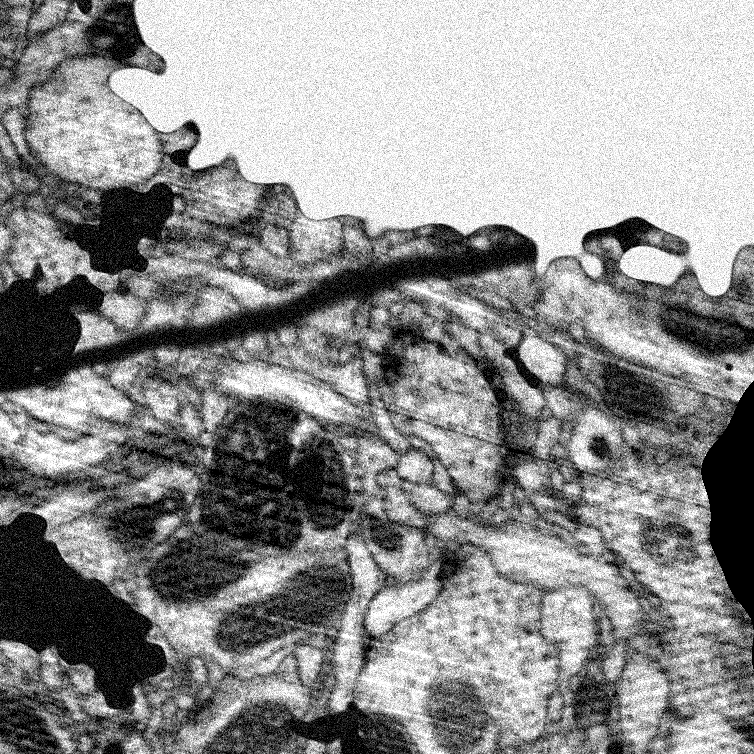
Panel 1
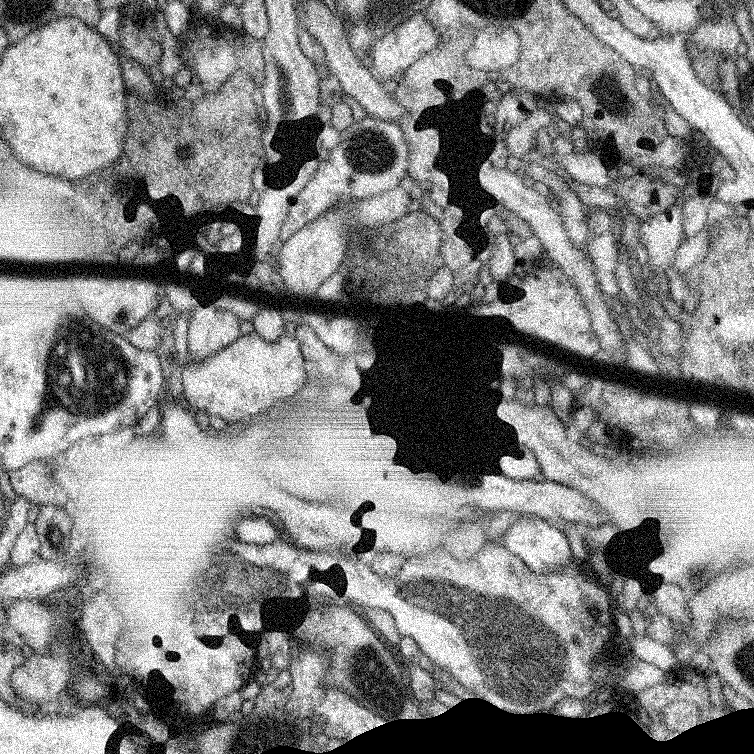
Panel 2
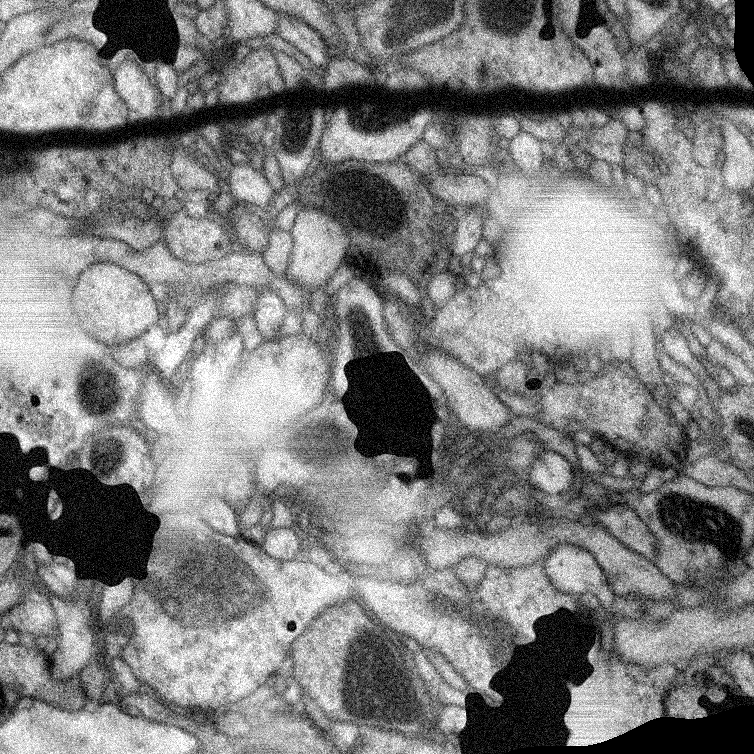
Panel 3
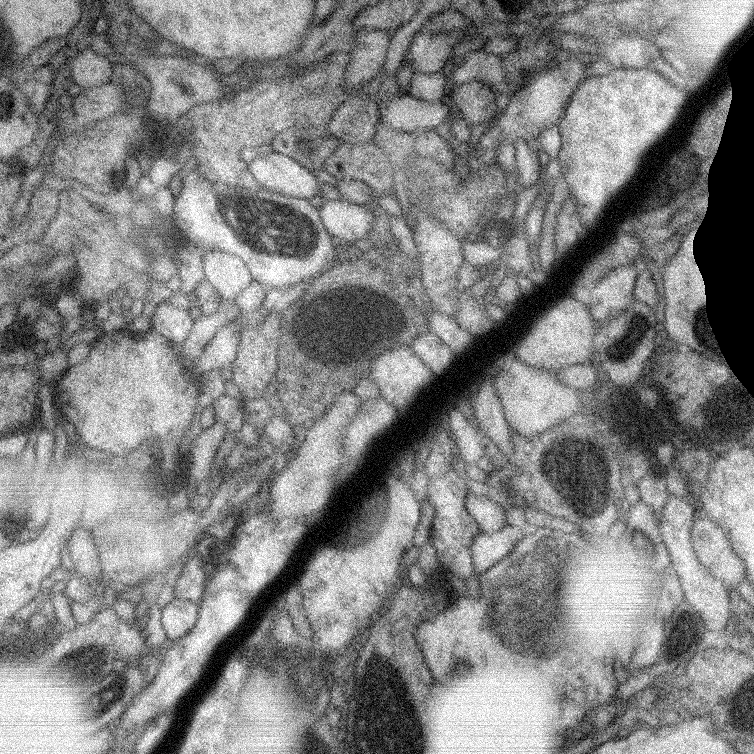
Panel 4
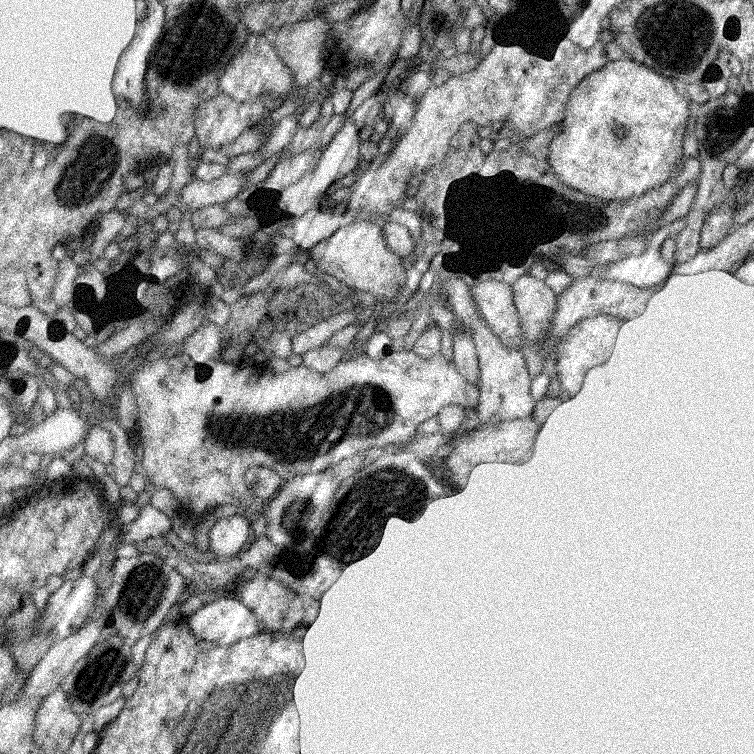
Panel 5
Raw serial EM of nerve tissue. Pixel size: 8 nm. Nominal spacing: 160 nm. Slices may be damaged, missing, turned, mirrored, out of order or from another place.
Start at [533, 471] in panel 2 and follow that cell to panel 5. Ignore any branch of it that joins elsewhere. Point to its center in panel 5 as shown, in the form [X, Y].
[227, 538]

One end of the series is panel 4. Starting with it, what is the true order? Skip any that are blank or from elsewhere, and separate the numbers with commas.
4, 3, 2, 5, 1

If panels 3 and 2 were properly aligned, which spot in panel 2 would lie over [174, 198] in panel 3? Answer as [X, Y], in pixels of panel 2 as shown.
[154, 240]

